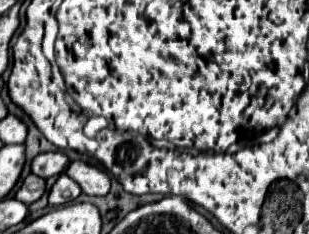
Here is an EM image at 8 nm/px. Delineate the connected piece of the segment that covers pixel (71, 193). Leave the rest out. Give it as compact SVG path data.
M61 174L57 178L57 182L51 186L49 190L49 206L61 206L61 204L69 204L73 202L77 196L81 194L81 188L71 180L67 178L65 174Z

